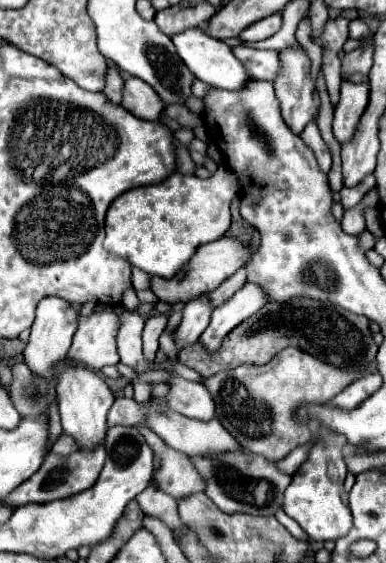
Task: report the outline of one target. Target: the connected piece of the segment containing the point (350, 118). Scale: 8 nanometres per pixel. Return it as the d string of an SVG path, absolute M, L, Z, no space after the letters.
M351 83L341 85L341 99L335 107L333 133L339 143L345 143L353 137L357 123L369 101L369 83Z

